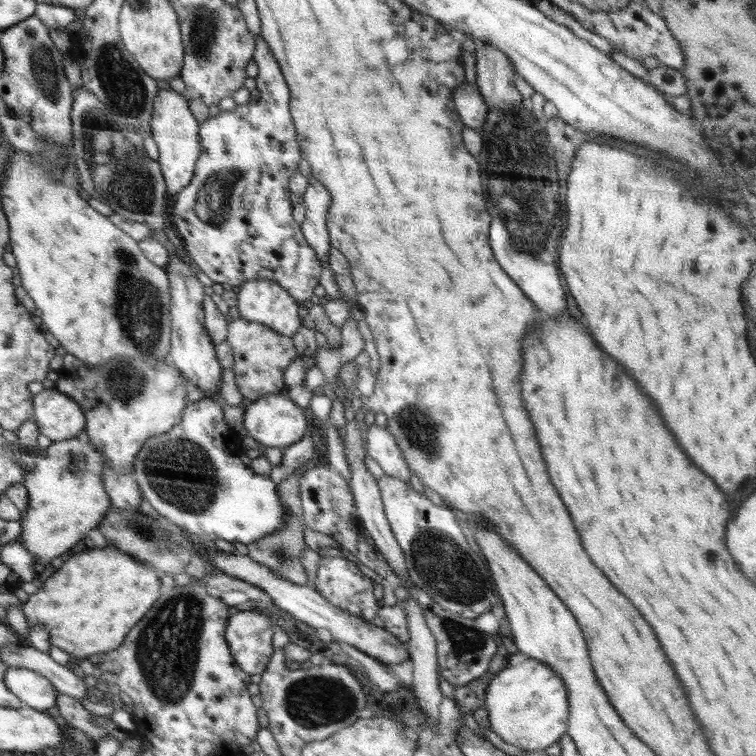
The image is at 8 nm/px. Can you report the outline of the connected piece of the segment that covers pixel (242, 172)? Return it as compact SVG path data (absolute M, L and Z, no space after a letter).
M256 36L255 53L253 54L253 61L257 64L259 74L257 77L257 89L261 92L260 98L257 100L250 100L247 104L239 104L232 110L221 111L216 115L213 114L208 120L199 123L199 137L200 137L200 156L195 164L193 170L193 177L190 182L184 186L182 190L175 196L171 202L171 211L169 223L175 229L179 238L182 240L187 254L190 256L192 266L204 272L211 278L214 283L228 283L232 286L241 287L249 280L272 280L277 282L282 288L288 291L288 294L294 298L298 305L308 304L309 298L312 296L312 290L319 284L321 275L321 263L316 256L316 251L306 242L301 225L296 223L293 218L293 205L290 203L291 190L289 189L290 177L297 172L299 165L299 158L301 152L299 151L299 144L297 141L297 132L295 131L294 123L292 122L291 112L289 109L290 89L282 75L280 65L276 62L274 55L268 48L268 43L261 37Z

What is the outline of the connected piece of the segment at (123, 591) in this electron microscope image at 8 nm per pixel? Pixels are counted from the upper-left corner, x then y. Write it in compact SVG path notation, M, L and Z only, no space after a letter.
M108 544L72 555L56 573L39 585L35 594L29 595L22 604L28 626L43 624L48 629L51 646L57 646L78 659L87 659L93 654L114 650L132 630L133 626L148 612L161 595L164 587L160 574L152 566L136 561L134 557L122 553L119 548Z

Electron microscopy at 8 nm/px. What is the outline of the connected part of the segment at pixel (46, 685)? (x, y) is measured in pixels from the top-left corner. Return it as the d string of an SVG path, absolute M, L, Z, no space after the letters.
M8 667L4 673L7 689L22 701L23 706L45 711L56 706L58 692L42 674L22 667Z

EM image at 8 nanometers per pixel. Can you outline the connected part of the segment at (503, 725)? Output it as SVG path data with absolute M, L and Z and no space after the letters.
M518 652L510 657L510 663L490 681L485 692L489 728L522 750L545 750L567 732L568 692L561 678L543 662Z

